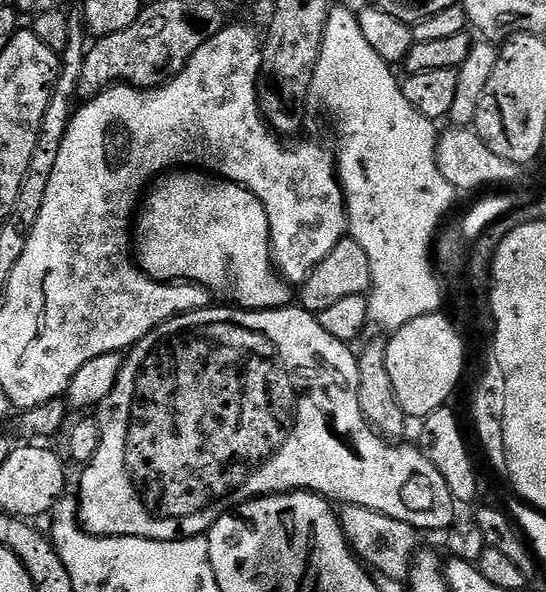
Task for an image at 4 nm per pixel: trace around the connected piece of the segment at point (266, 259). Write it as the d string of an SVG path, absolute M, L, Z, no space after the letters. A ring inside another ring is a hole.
M175 168L164 173L154 179L153 185L146 191L141 209L134 219L133 257L139 263L140 270L156 282L194 282L196 286L204 286L206 290L210 290L212 295L219 297L220 294L223 298L240 302L247 310L271 311L268 314L230 314L215 304L205 310L170 318L131 347L117 376L117 384L113 384L113 392L109 392L109 396L105 396L103 403L97 407L97 421L101 428L101 444L97 448L97 456L93 456L93 460L82 467L83 479L79 482L77 501L79 524L87 533L96 534L98 538L197 538L206 535L222 514L234 510L241 503L269 494L290 494L293 490L310 490L312 494L320 494L335 504L347 503L373 509L377 513L403 521L416 532L446 532L455 525L457 503L451 497L449 484L445 484L445 476L441 476L441 472L433 468L422 449L415 444L388 444L365 420L361 404L357 404L359 360L356 351L348 343L329 336L329 332L321 328L318 317L309 311L302 308L275 310L290 300L292 287L280 277L273 265L269 216L267 209L261 204L261 200L257 200L257 196L253 196L253 192L249 192L238 182L228 182L226 178L212 176L199 168Z

